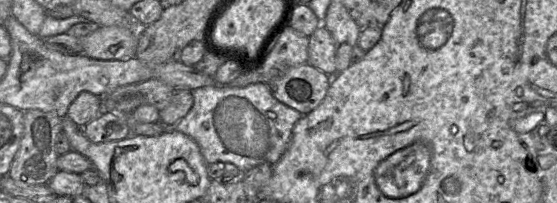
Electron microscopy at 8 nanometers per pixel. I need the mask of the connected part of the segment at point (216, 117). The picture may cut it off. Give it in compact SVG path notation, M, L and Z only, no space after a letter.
M258 82L245 87L217 84L194 89L192 93L193 107L174 127L169 128L175 128L195 140L207 164L228 162L236 165L243 173L262 163L276 164L290 144L294 125L303 116L277 100L268 83Z

